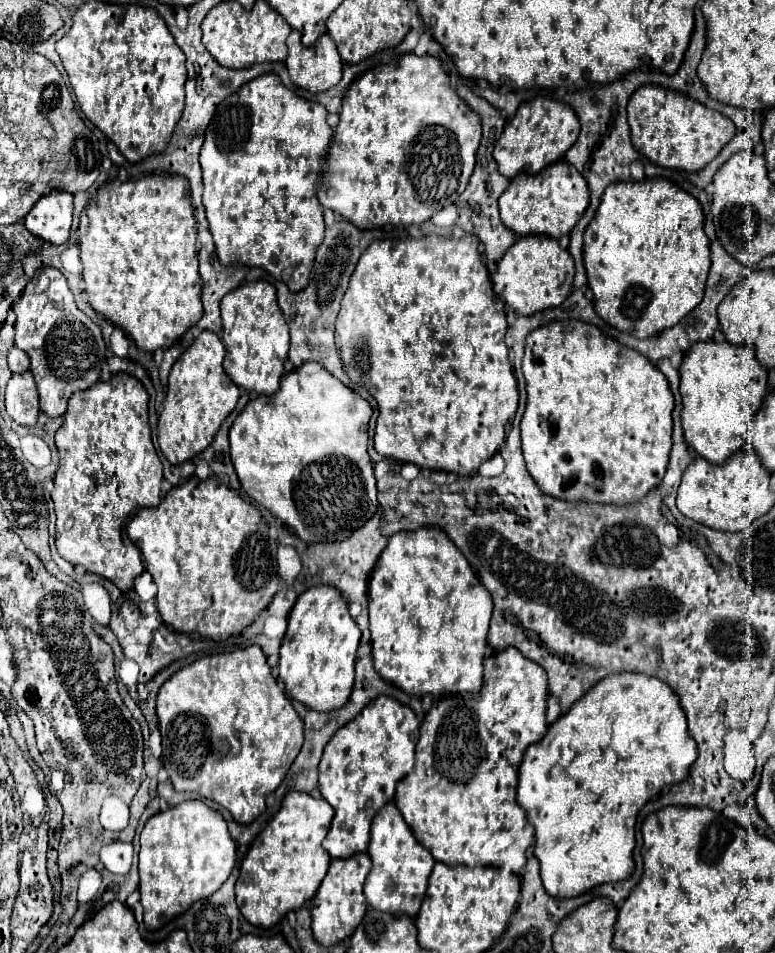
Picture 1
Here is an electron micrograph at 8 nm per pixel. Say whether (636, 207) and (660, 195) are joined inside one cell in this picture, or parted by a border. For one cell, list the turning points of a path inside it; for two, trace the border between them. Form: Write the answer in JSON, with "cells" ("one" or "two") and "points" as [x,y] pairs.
{"cells":"one","points":[[644,204]]}

